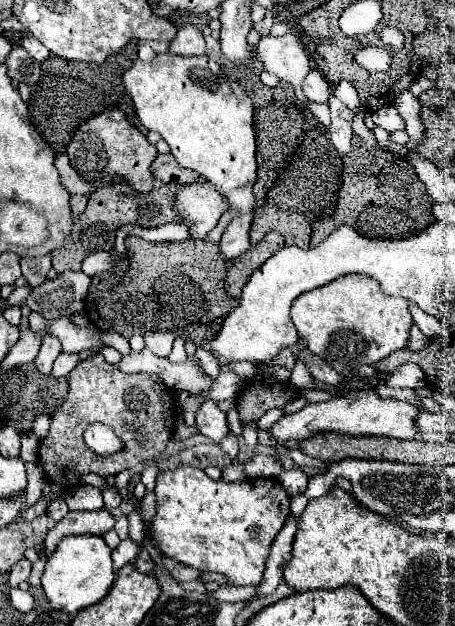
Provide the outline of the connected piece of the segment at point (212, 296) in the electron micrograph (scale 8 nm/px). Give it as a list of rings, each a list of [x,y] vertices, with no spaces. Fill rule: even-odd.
[[[128,236],[126,256],[130,260],[126,276],[116,276],[110,272],[98,274],[92,280],[92,288],[88,292],[90,296],[86,300],[86,314],[90,322],[100,330],[116,330],[126,338],[130,338],[138,330],[162,330],[206,346],[220,332],[222,320],[237,306],[237,300],[228,296],[224,298],[224,294],[222,299],[222,295],[220,297],[218,294],[224,288],[226,280],[226,262],[220,254],[218,244],[212,244],[208,240],[154,244],[136,236]],[[196,323],[208,326],[200,328]]]

